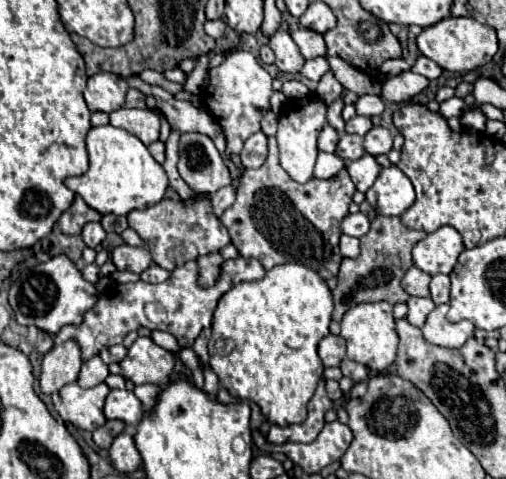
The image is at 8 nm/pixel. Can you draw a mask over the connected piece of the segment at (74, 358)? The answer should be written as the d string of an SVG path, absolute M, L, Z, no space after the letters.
M69 339L61 345L55 345L43 357L41 375L39 375L41 391L51 395L51 393L57 393L63 385L77 381L81 365L83 365L83 361L81 361L79 345L75 341Z

